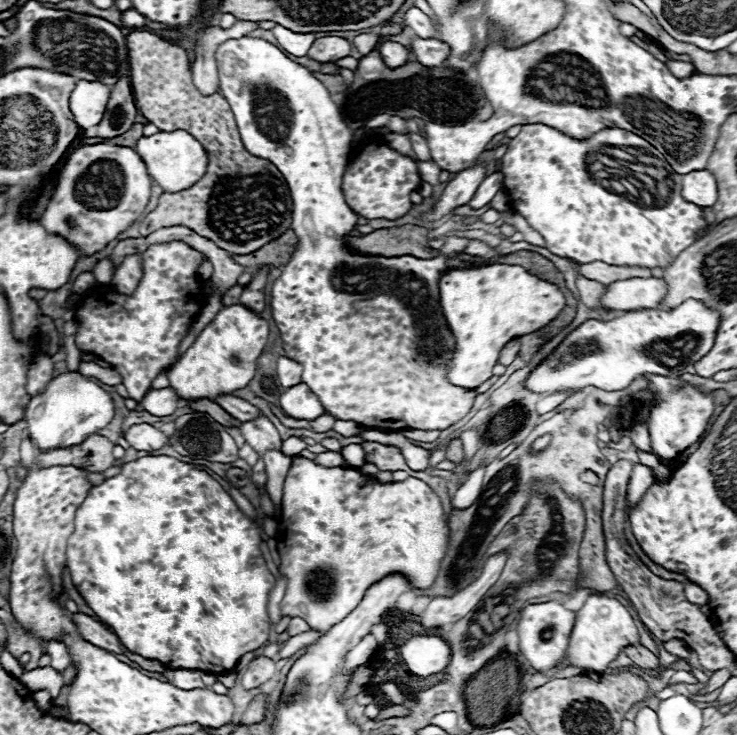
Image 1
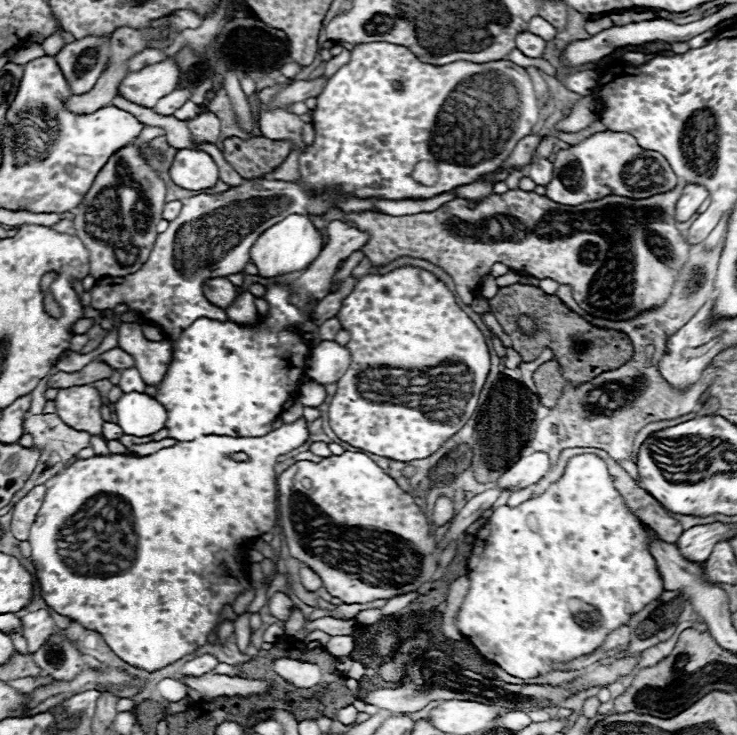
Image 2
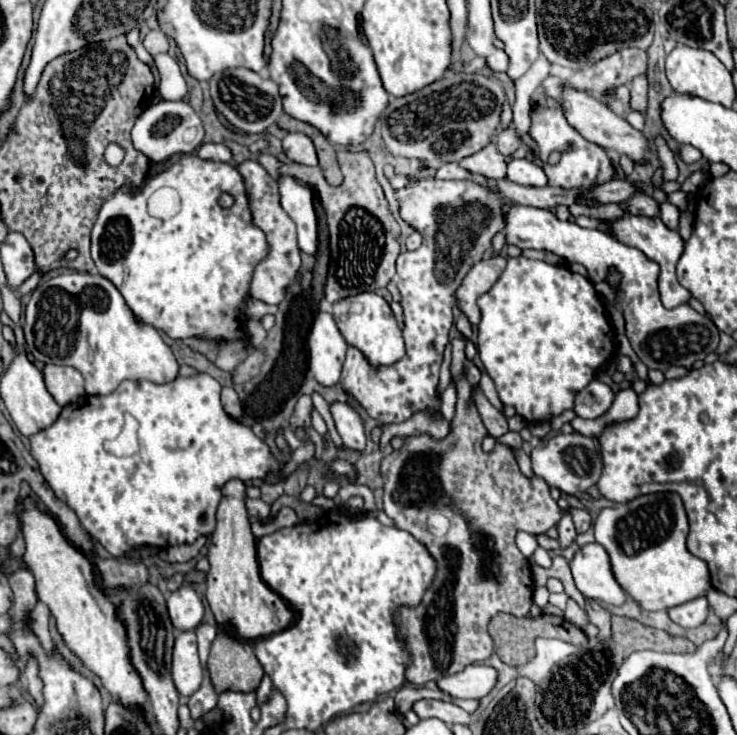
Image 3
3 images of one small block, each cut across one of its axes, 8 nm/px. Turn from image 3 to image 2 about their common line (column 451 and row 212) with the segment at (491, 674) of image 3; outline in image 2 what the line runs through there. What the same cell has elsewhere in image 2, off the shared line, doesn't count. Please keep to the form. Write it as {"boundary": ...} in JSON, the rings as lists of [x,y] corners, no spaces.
{"boundary":[[[686,184],[678,202],[676,202],[676,220],[684,222],[688,220],[692,214],[696,214],[698,206],[704,202],[704,198],[708,196],[706,188],[700,184]]]}

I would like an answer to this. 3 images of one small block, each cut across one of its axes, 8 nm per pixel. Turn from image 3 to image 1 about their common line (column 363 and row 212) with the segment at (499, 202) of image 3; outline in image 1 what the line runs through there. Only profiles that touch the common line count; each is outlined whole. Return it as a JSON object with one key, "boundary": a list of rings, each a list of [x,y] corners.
{"boundary":[[[366,144],[358,152],[356,158],[352,158],[346,166],[344,180],[342,180],[342,192],[346,198],[346,204],[352,208],[354,214],[366,218],[366,220],[376,220],[376,218],[386,218],[394,220],[404,216],[412,202],[410,202],[410,192],[418,190],[420,186],[420,176],[416,164],[388,148],[386,144]]]}

